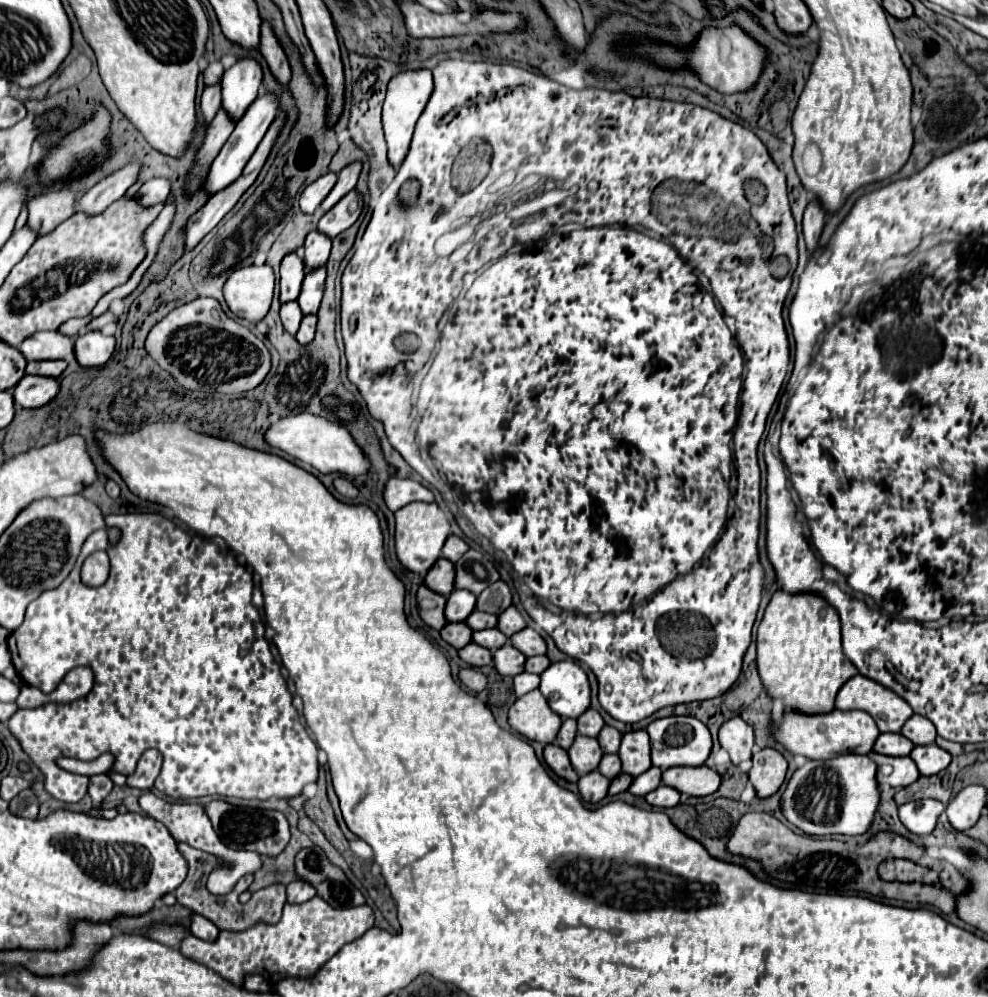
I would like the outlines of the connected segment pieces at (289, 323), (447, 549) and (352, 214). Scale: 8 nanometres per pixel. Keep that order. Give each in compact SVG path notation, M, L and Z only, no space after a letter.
M291 301L291 303L281 305L279 315L281 315L281 323L283 323L283 327L287 329L287 333L295 335L297 329L299 329L299 323L301 323L301 319L303 319L303 313L301 313L301 309L299 309L299 303L297 303L297 301Z
M449 535L443 549L441 549L441 557L449 559L449 561L457 561L465 551L469 549L469 545L461 539L461 537L455 537L455 535Z
M349 191L333 209L329 209L321 219L317 229L327 233L327 237L337 237L341 231L349 229L363 209L363 201L355 191Z

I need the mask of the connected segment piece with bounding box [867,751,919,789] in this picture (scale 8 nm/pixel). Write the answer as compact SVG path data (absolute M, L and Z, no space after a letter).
M875 751L867 753L877 765L889 763L893 767L893 773L889 777L877 777L879 783L891 785L891 787L907 787L911 785L911 781L915 781L919 777L919 771L915 767L915 763L911 761L911 757L887 757L887 755L879 755Z

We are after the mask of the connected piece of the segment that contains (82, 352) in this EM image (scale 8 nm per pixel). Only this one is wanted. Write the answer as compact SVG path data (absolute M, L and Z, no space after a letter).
M87 331L75 341L75 359L81 367L103 365L115 349L115 337L105 337L99 331Z

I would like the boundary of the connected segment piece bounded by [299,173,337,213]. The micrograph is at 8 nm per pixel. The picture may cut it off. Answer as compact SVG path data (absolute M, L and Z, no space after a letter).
M325 173L317 181L313 181L309 187L305 187L305 191L301 193L301 199L299 199L301 211L303 213L313 213L321 205L321 201L327 197L327 193L335 185L335 181L337 181L335 173Z

